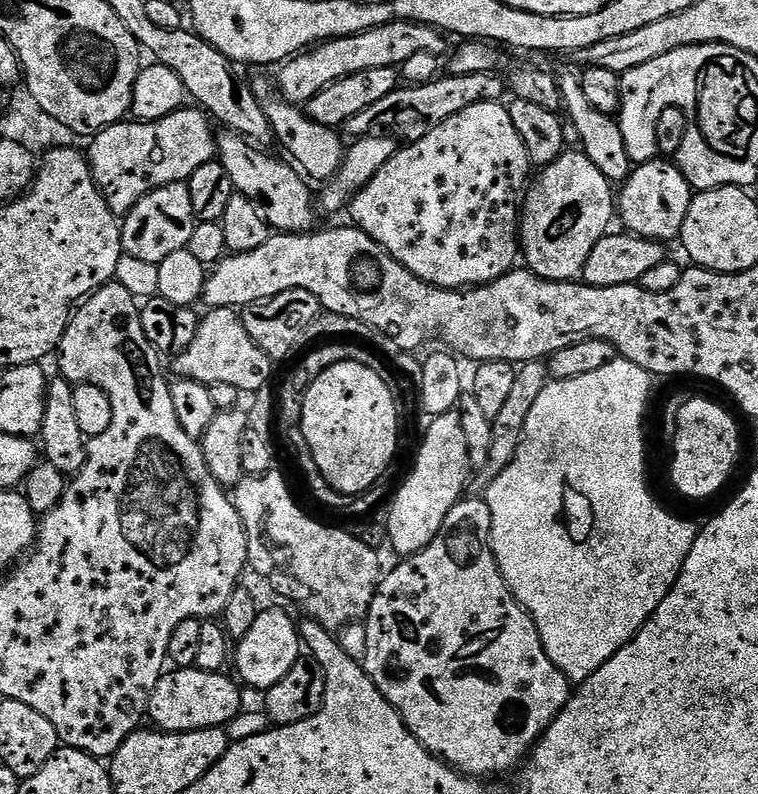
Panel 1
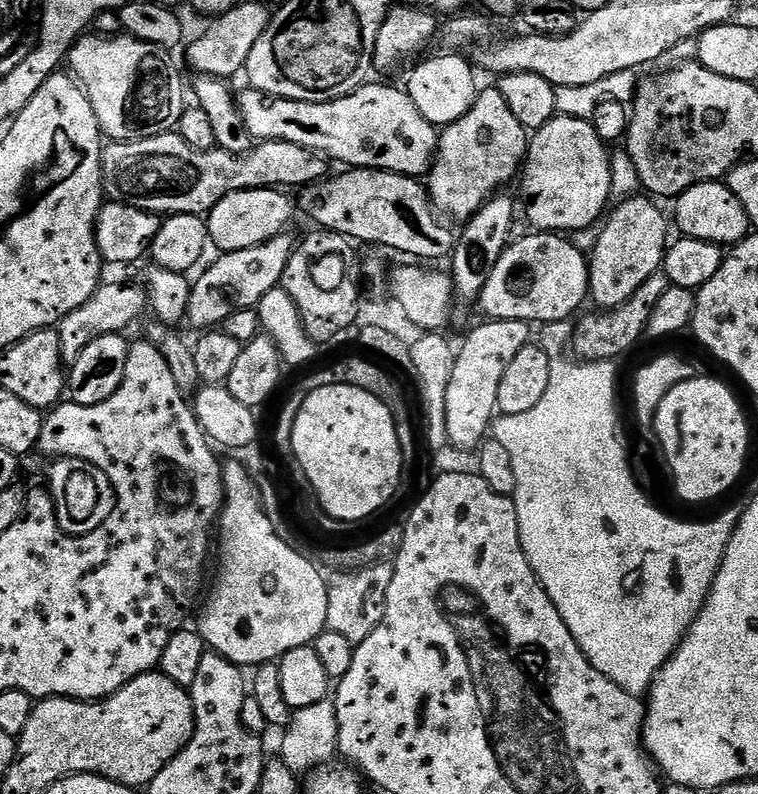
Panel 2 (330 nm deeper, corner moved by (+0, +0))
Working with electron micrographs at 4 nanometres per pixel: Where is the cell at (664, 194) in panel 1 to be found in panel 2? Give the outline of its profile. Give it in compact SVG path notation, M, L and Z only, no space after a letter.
M637 194L635 196L628 197L627 200L619 201L615 206L616 209L612 212L612 217L609 218L608 221L604 224L604 229L600 232L600 237L596 240L596 249L593 250L592 256L590 252L590 259L588 260L588 291L590 293L590 300L597 309L607 310L610 308L621 308L622 305L626 303L627 300L631 298L632 295L638 290L638 286L642 286L642 282L646 282L646 278L650 278L654 275L654 273L661 271L663 262L664 262L664 253L670 243L670 235L668 236L668 224L670 228L670 220L664 217L664 212L659 208L656 204L657 201L655 199L649 198L644 194Z

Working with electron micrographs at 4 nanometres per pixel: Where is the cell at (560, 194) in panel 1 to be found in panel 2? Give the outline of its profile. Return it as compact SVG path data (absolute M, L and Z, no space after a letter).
M559 114L553 116L550 122L546 122L546 126L535 129L534 135L528 142L528 154L524 158L522 165L522 180L524 176L524 204L528 207L528 220L533 225L533 229L541 232L551 232L553 234L572 234L568 232L580 232L583 228L588 228L595 222L596 218L603 212L604 206L612 196L612 161L610 152L604 141L600 140L595 132L593 125L586 120L578 118L561 116Z

